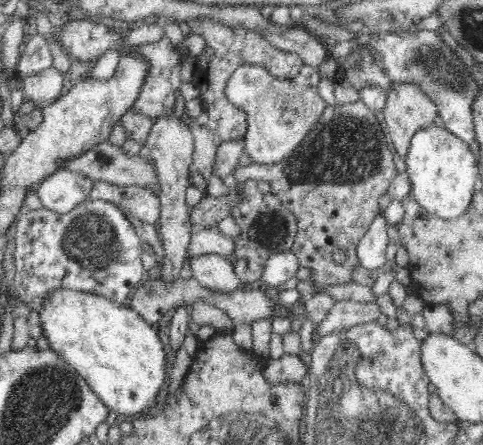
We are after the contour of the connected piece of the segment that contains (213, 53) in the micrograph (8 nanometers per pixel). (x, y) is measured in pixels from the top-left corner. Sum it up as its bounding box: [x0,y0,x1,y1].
[187,18,302,146]

